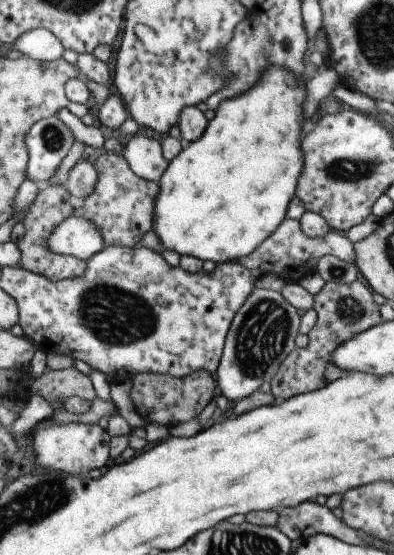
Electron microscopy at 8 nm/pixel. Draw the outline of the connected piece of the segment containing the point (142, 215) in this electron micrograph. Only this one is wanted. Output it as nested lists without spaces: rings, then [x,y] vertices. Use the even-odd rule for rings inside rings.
[[[106,152],[93,164],[96,185],[86,196],[81,207],[75,207],[72,215],[88,220],[100,232],[104,248],[124,246],[133,248],[141,242],[141,237],[152,229],[152,216],[158,185],[137,178],[127,166],[121,154]]]

